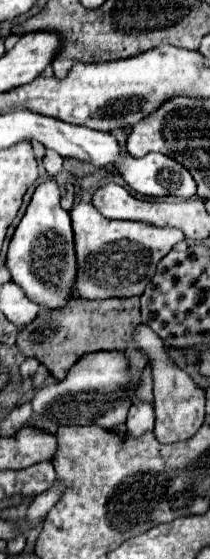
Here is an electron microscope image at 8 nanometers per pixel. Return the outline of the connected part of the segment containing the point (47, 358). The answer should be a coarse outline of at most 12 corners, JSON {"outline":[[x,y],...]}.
{"outline":[[139,298],[41,310],[17,336],[63,380],[85,354],[121,350],[135,384]]}

